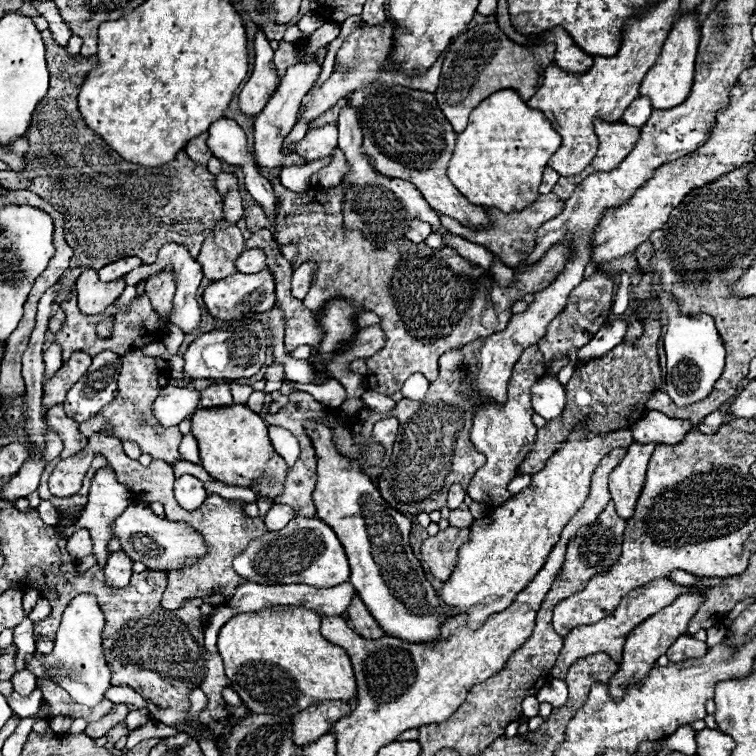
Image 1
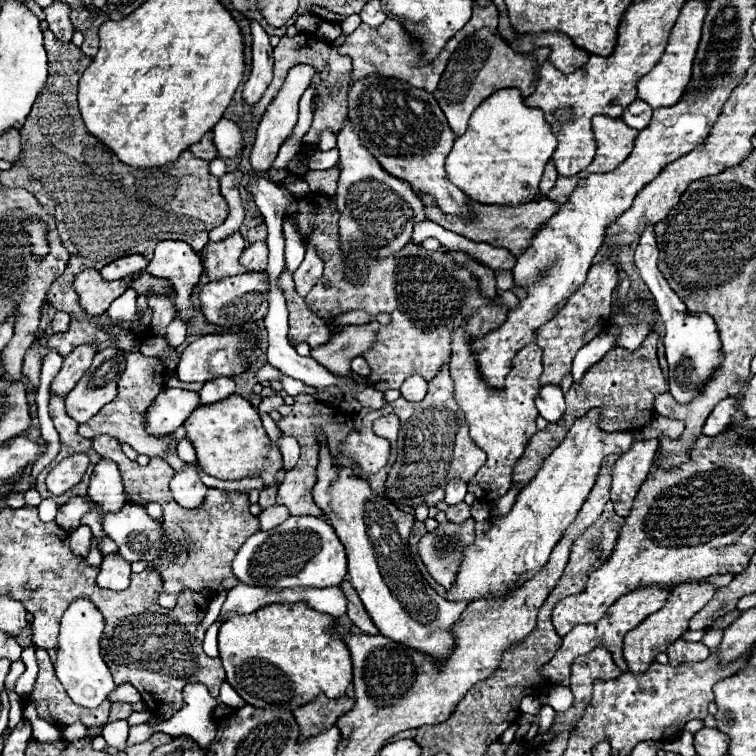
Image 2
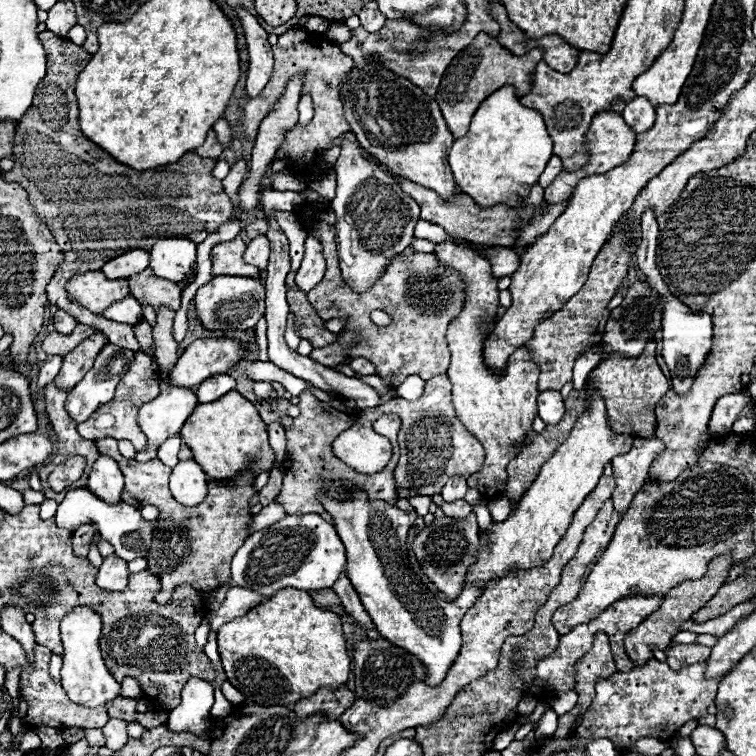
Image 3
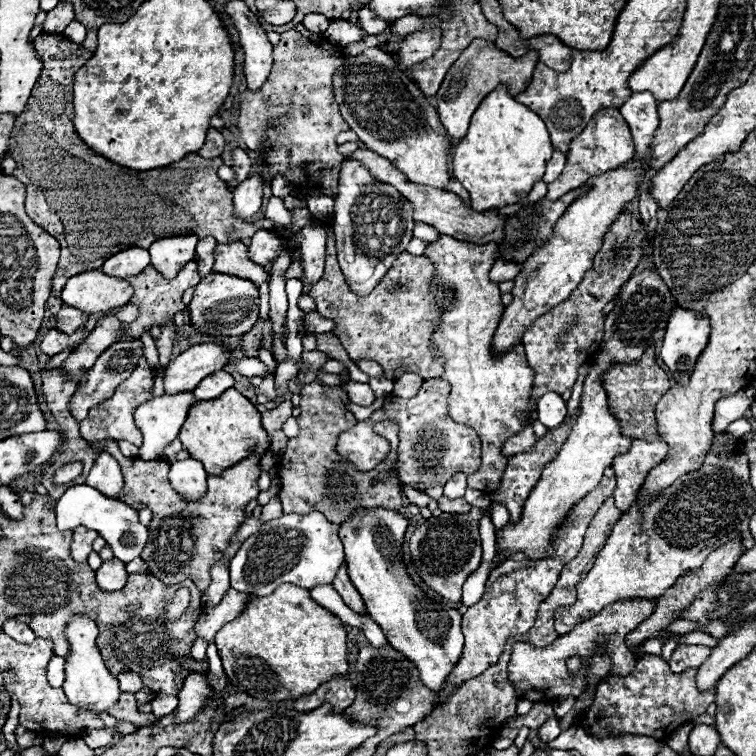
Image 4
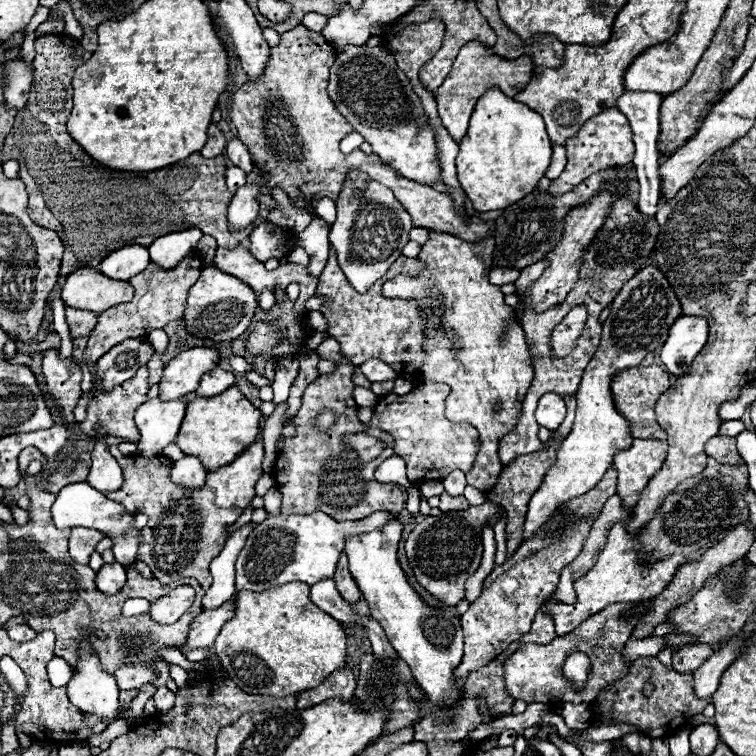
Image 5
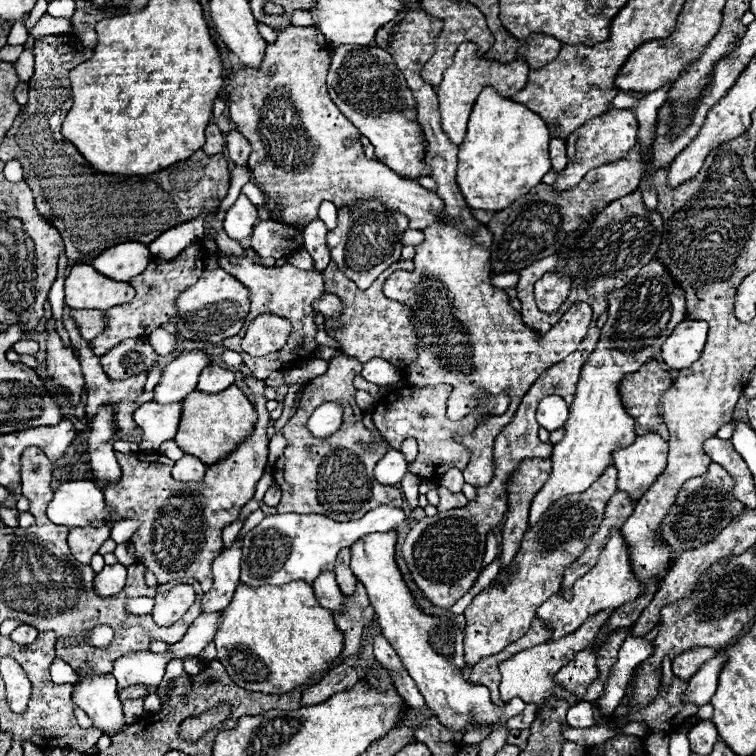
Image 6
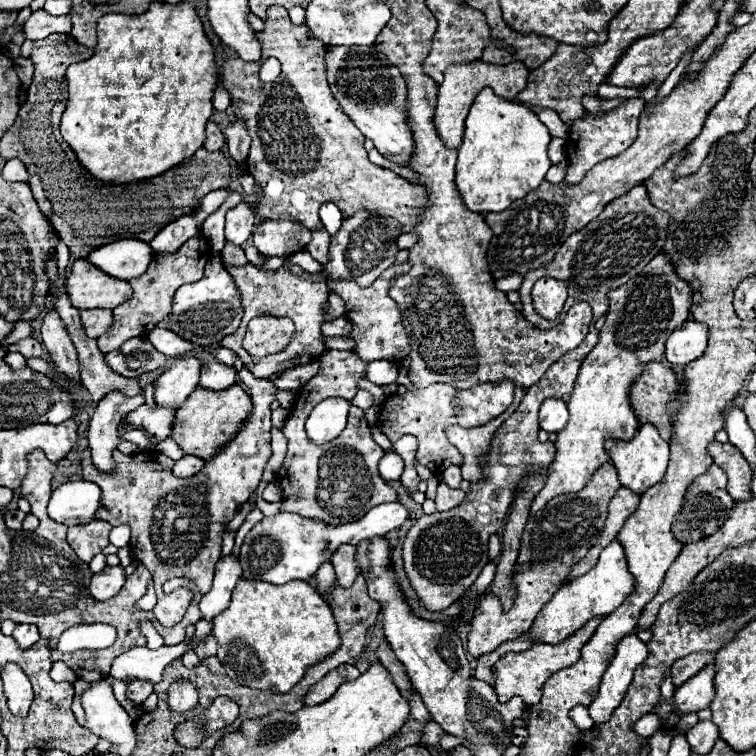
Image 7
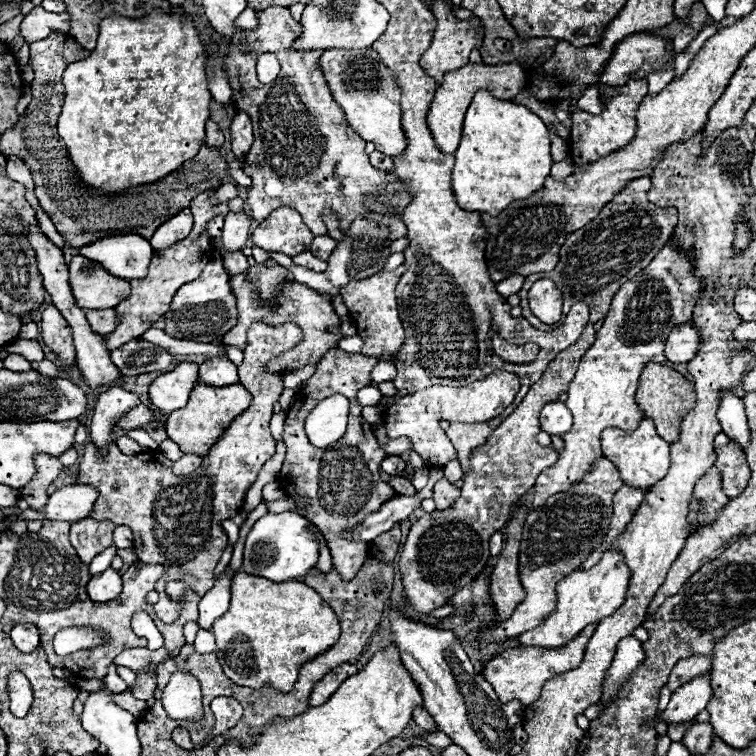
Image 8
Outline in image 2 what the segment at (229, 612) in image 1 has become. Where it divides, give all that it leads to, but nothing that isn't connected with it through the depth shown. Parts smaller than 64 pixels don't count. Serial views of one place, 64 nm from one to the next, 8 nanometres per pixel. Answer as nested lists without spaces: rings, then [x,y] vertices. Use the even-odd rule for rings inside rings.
[[[218,618],[218,620],[206,630],[206,636],[204,636],[204,652],[206,652],[208,656],[212,656],[212,658],[218,656],[218,640],[216,640],[216,634],[218,634],[218,628],[220,628],[222,622],[224,622],[224,620]]]

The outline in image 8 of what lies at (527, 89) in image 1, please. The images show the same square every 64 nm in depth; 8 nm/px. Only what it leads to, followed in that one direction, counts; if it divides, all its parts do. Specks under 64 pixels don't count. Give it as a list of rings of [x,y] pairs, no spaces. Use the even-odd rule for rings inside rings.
[[[510,62],[510,64],[498,64],[498,66],[488,66],[488,64],[466,64],[458,70],[446,72],[444,74],[444,82],[438,86],[436,96],[430,104],[430,112],[428,112],[428,126],[432,130],[432,136],[438,144],[438,148],[446,154],[452,154],[458,144],[460,144],[460,136],[462,136],[462,122],[464,122],[464,112],[468,110],[468,104],[472,100],[472,96],[478,90],[488,90],[492,96],[500,98],[500,100],[512,100],[522,88],[526,86],[526,72],[522,68],[520,62]]]

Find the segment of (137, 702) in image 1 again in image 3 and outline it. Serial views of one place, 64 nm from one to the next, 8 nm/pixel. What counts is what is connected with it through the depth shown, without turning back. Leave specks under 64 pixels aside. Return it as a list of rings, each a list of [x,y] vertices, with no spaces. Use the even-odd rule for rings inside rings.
[[[124,678],[122,686],[120,686],[120,696],[130,696],[134,700],[142,698],[142,690],[138,686],[138,682],[134,678]]]

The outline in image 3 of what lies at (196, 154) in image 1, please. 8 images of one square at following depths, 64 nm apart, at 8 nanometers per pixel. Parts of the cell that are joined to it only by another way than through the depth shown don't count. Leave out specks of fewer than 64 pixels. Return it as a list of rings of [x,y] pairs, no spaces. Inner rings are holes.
[[[214,130],[208,132],[206,142],[204,142],[200,148],[196,148],[194,152],[196,152],[198,156],[202,156],[202,158],[218,158],[218,156],[222,154],[222,144],[216,140]]]

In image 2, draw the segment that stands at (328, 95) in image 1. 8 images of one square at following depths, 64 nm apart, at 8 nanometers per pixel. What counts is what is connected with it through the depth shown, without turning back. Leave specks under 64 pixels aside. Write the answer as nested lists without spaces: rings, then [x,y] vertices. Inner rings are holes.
[[[474,4],[474,10],[472,10],[472,20],[466,24],[466,30],[460,30],[454,38],[450,38],[444,46],[444,50],[438,54],[436,60],[432,60],[428,66],[418,66],[418,60],[420,60],[420,52],[418,48],[414,48],[414,44],[408,40],[404,28],[400,22],[396,20],[386,20],[380,28],[368,28],[366,24],[360,24],[348,38],[346,42],[340,46],[340,54],[344,56],[350,56],[352,58],[352,72],[350,72],[350,84],[354,84],[356,80],[362,80],[370,74],[378,74],[378,76],[392,76],[396,80],[404,80],[408,84],[412,84],[414,88],[424,88],[428,92],[434,92],[438,82],[440,82],[440,76],[446,68],[446,62],[450,58],[450,54],[456,50],[456,46],[466,40],[468,36],[472,36],[478,28],[484,28],[484,26],[490,26],[492,30],[496,30],[498,26],[498,12],[496,12],[496,6],[488,6],[488,8],[480,8],[478,4]]]

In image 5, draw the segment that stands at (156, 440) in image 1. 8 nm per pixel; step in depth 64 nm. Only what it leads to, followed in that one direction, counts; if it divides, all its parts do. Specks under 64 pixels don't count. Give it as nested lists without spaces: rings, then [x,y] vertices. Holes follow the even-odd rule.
[[[140,366],[138,372],[136,372],[136,380],[126,380],[120,386],[116,386],[112,392],[96,392],[96,396],[88,404],[88,418],[86,418],[86,422],[80,424],[80,430],[86,436],[90,436],[92,440],[98,438],[98,436],[116,436],[116,438],[124,438],[128,442],[138,444],[140,432],[134,426],[132,416],[134,416],[136,408],[140,406],[140,402],[146,402],[148,388],[150,388],[148,368]]]

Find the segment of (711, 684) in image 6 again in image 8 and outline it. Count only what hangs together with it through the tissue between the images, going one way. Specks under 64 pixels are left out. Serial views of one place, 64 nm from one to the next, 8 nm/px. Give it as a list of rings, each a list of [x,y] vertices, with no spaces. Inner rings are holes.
[[[706,672],[704,676],[692,678],[690,682],[682,684],[672,694],[668,708],[662,712],[662,720],[666,724],[692,720],[710,702],[710,696],[712,696],[710,690],[712,690],[712,686],[710,686],[710,672]]]

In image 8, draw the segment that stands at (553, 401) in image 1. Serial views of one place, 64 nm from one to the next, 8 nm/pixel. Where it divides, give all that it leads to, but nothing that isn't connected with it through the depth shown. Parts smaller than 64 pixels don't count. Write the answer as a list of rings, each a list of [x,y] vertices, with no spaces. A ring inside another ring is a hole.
[[[548,402],[540,412],[540,426],[550,436],[562,436],[572,428],[572,414],[564,406],[564,402]]]

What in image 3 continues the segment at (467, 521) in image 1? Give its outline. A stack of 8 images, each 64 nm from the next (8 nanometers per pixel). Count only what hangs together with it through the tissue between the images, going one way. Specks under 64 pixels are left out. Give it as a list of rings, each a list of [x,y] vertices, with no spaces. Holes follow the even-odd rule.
[[[456,500],[456,502],[444,502],[442,510],[444,510],[446,516],[464,518],[464,516],[468,516],[472,512],[472,506],[466,500]]]

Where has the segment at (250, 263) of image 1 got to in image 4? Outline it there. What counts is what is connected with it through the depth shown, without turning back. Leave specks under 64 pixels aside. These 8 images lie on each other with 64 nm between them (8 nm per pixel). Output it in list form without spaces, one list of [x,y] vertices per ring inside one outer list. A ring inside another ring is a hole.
[[[258,230],[254,236],[252,236],[252,244],[248,246],[248,258],[254,262],[254,264],[260,264],[260,266],[266,266],[270,264],[272,258],[278,256],[278,250],[280,250],[280,238],[276,234],[272,234],[270,230]]]

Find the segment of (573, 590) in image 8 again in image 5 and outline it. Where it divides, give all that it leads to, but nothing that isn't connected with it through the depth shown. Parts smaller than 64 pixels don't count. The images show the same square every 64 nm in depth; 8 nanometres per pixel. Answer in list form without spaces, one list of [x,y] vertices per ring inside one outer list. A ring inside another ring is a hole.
[[[708,458],[708,464],[700,476],[692,476],[682,480],[664,504],[660,504],[660,512],[644,526],[644,532],[632,536],[626,532],[628,522],[632,520],[632,512],[608,534],[608,542],[602,548],[598,562],[594,568],[580,580],[576,580],[574,588],[578,594],[576,604],[566,606],[560,602],[546,602],[550,616],[556,624],[556,634],[564,636],[572,632],[580,622],[588,616],[604,610],[616,602],[642,602],[652,600],[664,586],[670,584],[672,576],[678,572],[680,564],[688,560],[700,560],[712,544],[718,544],[728,528],[736,524],[744,524],[748,520],[748,502],[744,500],[744,492],[748,490],[748,468],[744,464],[730,466],[720,464],[714,458]],[[654,558],[654,562],[648,562]]]

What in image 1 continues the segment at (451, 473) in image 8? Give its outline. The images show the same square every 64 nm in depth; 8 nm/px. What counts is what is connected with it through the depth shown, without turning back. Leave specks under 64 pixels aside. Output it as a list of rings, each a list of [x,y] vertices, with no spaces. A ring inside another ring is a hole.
[[[452,486],[450,492],[448,492],[448,508],[450,508],[450,510],[458,508],[458,506],[462,504],[464,496],[466,496],[466,492],[462,490],[462,486]]]

